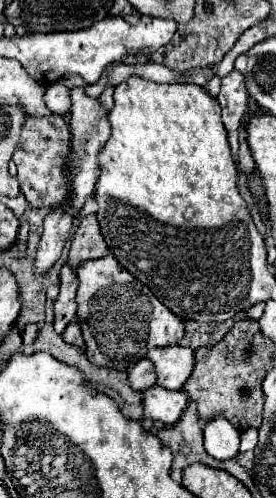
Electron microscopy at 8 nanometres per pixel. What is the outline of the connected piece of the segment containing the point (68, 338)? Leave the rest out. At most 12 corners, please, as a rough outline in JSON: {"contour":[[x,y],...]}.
{"contour":[[77,322],[69,324],[63,340],[73,346],[83,346],[81,328]]}

